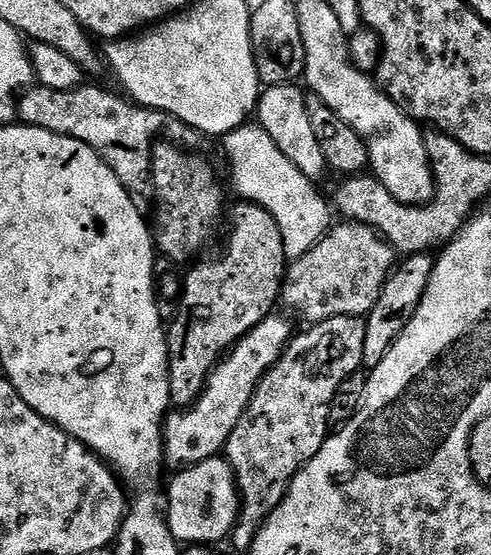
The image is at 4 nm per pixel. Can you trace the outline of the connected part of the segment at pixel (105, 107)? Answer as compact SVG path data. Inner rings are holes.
M83 83L72 91L52 91L35 84L19 96L17 120L23 125L40 127L56 135L80 139L80 143L92 147L92 151L96 151L96 155L100 155L100 159L108 163L116 179L120 179L122 186L138 199L142 199L146 192L151 192L154 146L159 140L158 132L165 125L166 133L170 136L167 138L179 146L198 147L194 145L204 141L203 134L184 122L167 117L156 109L144 109L125 96L117 97L116 94L89 83Z

